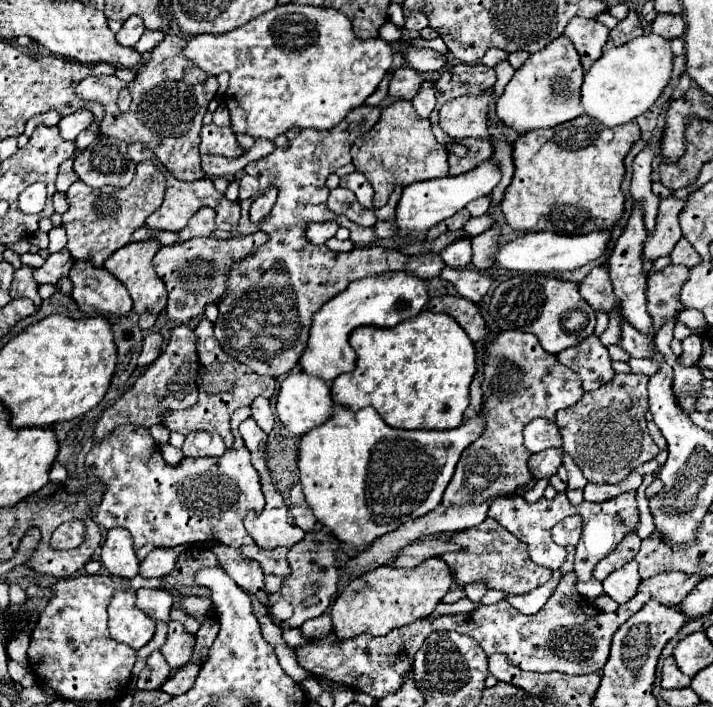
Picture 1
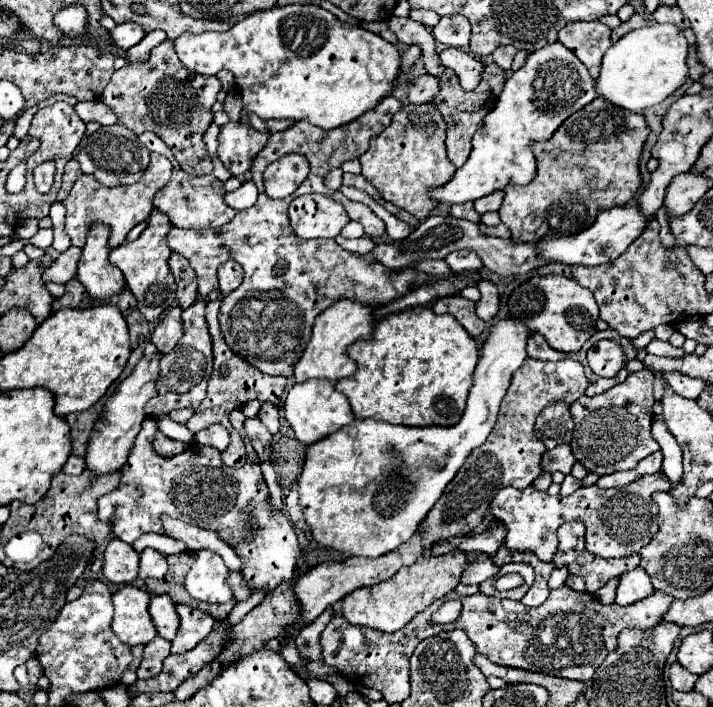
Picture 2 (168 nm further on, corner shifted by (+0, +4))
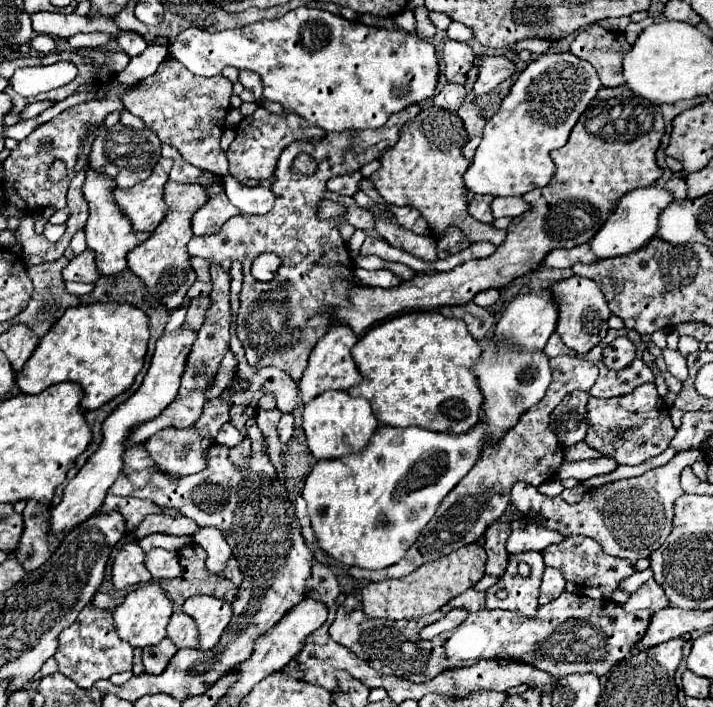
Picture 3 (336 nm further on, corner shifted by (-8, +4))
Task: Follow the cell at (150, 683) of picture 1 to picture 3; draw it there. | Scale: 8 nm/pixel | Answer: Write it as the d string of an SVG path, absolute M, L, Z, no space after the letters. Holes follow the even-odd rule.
M164 638L164 642L156 644L156 646L146 646L144 648L144 668L148 674L160 674L164 672L164 668L168 666L170 658L178 652L178 648L174 646L174 642L170 638Z

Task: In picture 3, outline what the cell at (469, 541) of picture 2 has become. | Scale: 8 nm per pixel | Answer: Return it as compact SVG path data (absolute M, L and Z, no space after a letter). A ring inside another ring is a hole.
M520 520L512 522L512 534L506 542L506 550L510 554L516 552L526 552L526 550L538 550L542 552L544 548L552 546L552 544L560 544L566 536L556 534L554 530L548 530L546 526L538 524L538 522L530 522L530 524L522 524Z

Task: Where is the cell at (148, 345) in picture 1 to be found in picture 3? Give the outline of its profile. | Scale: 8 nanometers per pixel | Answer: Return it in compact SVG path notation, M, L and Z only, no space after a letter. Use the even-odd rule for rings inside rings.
M194 298L190 300L190 306L188 306L188 314L186 314L186 320L184 320L184 326L188 324L190 330L200 330L202 322L204 322L204 314L210 306L210 298Z

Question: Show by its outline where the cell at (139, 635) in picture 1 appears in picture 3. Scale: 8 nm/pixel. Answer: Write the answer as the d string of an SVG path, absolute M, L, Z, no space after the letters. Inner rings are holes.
M148 582L136 590L132 590L124 602L114 612L114 626L122 640L130 642L134 648L146 648L158 644L166 636L166 626L172 616L172 602L164 594L158 582Z

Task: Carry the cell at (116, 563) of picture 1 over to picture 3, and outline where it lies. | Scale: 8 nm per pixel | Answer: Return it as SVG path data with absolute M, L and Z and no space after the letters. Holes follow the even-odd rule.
M128 542L124 544L116 558L114 558L114 566L112 566L112 582L116 590L124 590L128 586L134 584L144 584L150 582L152 576L144 566L144 552L138 546L138 542Z

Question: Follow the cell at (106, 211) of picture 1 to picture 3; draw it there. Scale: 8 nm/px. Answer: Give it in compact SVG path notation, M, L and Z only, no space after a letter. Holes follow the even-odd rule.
M160 158L154 166L148 180L128 188L128 190L114 190L114 198L124 214L132 220L136 232L154 232L154 228L162 222L168 212L168 206L162 198L162 188L168 180L172 168L172 160Z

